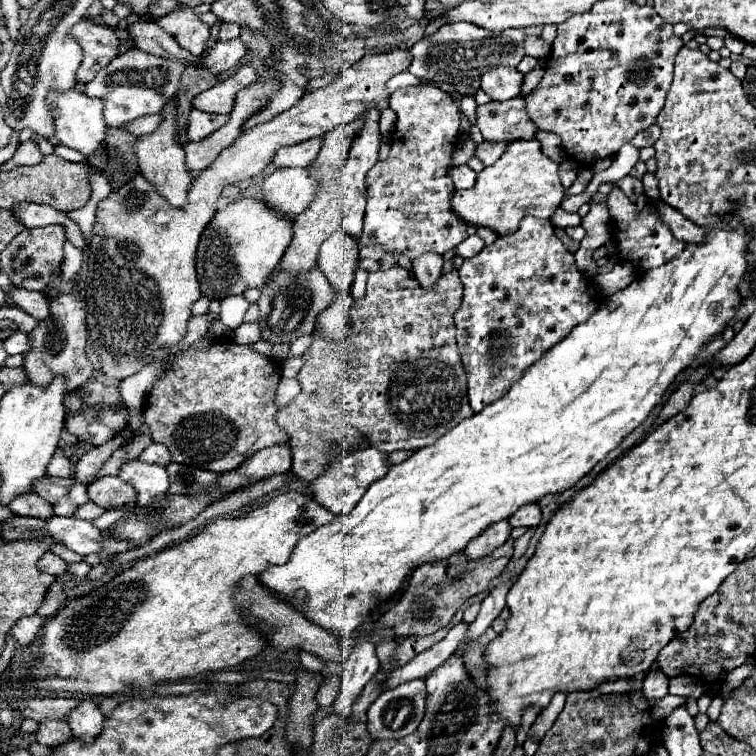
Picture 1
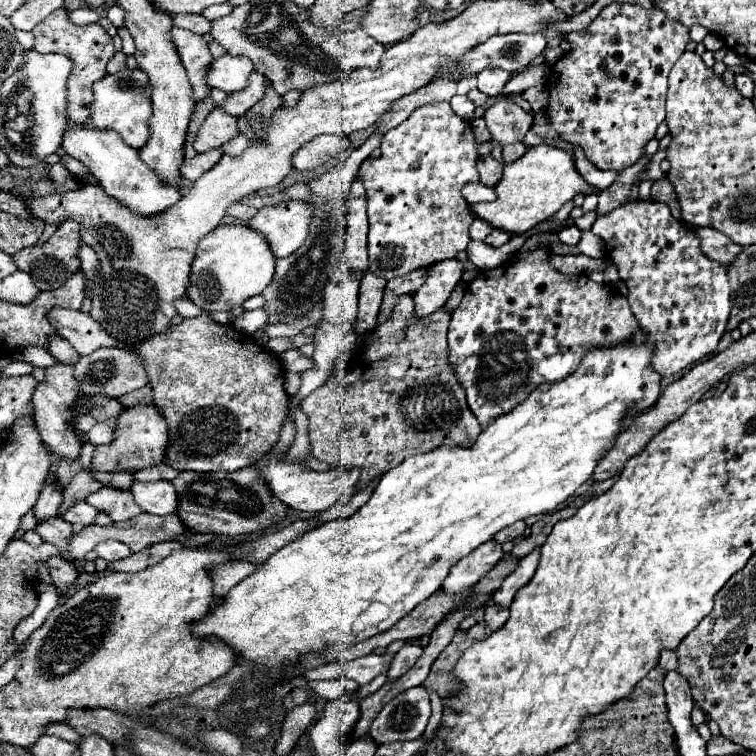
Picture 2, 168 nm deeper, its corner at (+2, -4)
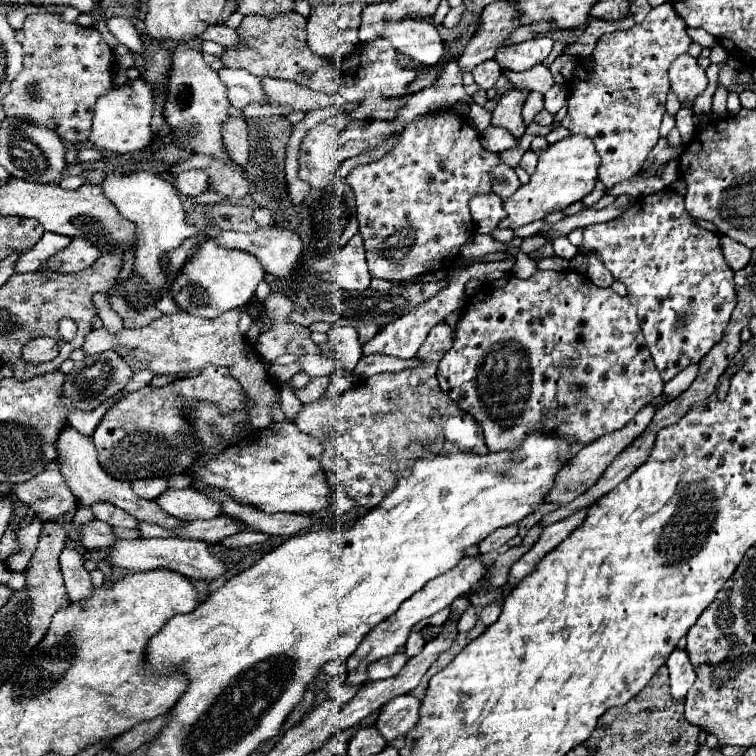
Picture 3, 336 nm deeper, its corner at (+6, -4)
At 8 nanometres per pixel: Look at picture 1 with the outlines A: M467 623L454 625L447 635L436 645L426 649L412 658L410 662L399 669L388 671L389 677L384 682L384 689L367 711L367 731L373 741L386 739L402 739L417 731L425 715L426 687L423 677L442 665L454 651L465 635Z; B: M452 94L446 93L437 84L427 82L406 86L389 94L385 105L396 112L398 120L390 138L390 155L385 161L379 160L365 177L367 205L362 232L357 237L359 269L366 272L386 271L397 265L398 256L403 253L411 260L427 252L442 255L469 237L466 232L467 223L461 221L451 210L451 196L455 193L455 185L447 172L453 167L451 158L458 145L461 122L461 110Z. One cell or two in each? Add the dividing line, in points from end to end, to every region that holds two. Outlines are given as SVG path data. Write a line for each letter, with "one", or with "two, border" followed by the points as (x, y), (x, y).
A: two, border (422, 678), (416, 677), (384, 689)
B: one

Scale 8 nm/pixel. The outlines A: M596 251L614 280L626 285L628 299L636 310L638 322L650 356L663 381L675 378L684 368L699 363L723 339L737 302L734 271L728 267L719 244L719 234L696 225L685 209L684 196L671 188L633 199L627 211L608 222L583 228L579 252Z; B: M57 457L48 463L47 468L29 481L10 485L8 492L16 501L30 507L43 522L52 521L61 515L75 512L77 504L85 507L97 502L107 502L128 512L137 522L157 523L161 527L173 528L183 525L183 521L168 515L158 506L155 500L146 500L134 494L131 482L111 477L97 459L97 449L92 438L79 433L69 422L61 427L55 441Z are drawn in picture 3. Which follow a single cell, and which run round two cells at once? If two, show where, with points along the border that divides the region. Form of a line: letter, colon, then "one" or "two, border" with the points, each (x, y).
A: one
B: two, border (55, 460), (68, 489), (78, 502)

